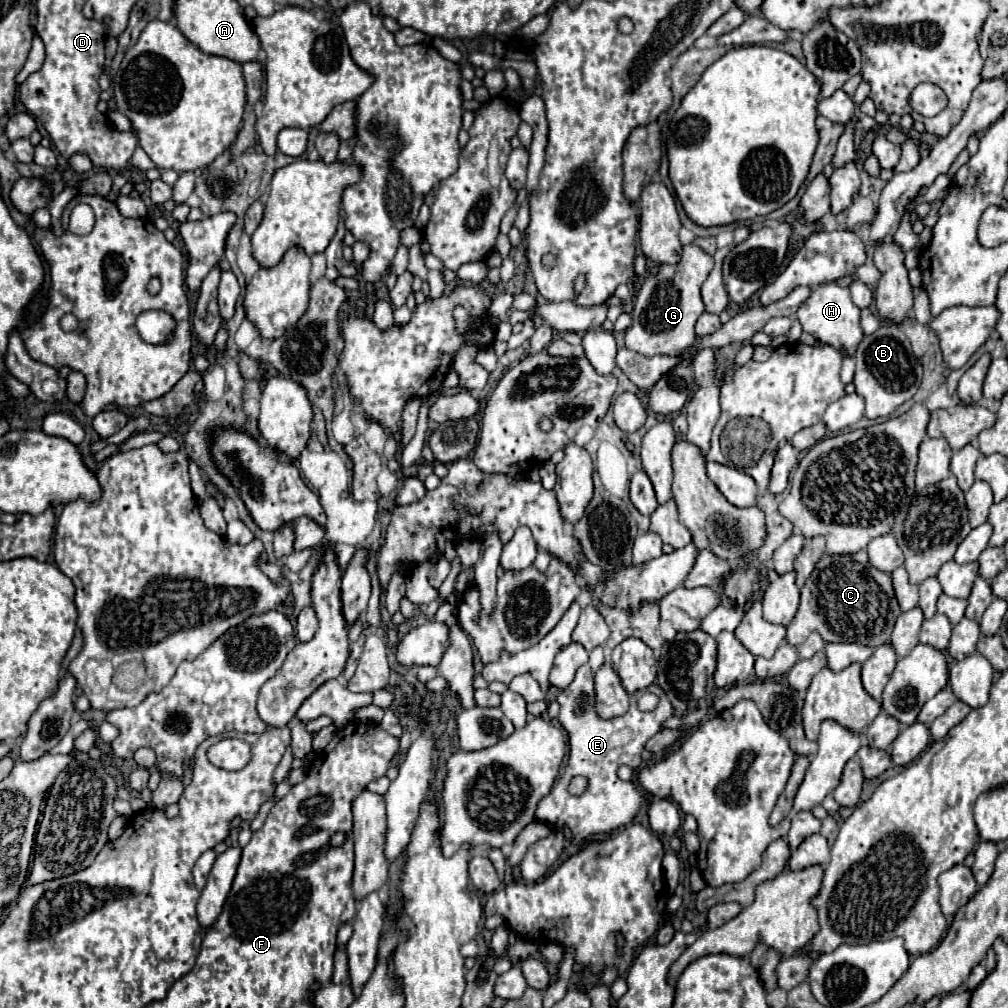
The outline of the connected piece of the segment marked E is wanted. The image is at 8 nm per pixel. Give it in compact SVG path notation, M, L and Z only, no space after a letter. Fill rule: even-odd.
M599 646L591 652L589 662L577 670L575 680L557 696L557 702L561 706L559 722L569 734L569 762L563 778L553 786L551 794L547 794L539 802L539 808L535 812L535 818L539 822L547 822L555 830L569 828L575 840L585 840L593 834L609 834L633 822L633 818L641 810L643 794L635 782L619 780L617 770L621 766L631 766L633 770L637 770L641 766L641 752L645 748L645 742L653 738L663 728L663 722L675 714L671 702L667 700L659 684L651 684L649 692L659 696L659 706L653 712L637 710L635 700L635 704L631 704L631 720L601 720L595 712L593 678L603 662L605 656L603 648ZM573 776L587 778L587 788L581 796L571 796L567 790L569 780Z

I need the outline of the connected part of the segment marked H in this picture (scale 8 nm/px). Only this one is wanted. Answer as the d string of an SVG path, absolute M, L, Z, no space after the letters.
M823 284L817 290L813 290L809 300L797 310L797 318L799 318L801 326L803 326L803 330L809 332L811 336L815 336L819 342L829 344L839 352L847 348L847 356L855 354L857 344L865 336L861 326L859 326L861 310L853 304L849 288L841 288L837 284Z

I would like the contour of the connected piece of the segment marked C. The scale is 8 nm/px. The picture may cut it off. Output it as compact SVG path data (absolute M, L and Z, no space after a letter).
M865 550L845 556L823 554L801 588L799 612L787 626L787 642L799 646L811 632L819 632L825 642L859 642L877 648L889 642L891 628L899 614L901 610L891 586L891 576L873 568Z

